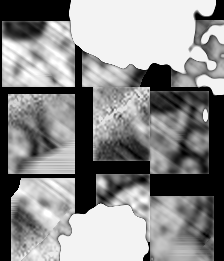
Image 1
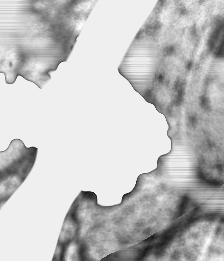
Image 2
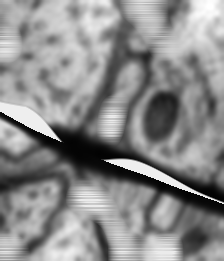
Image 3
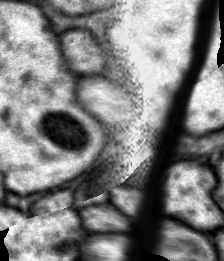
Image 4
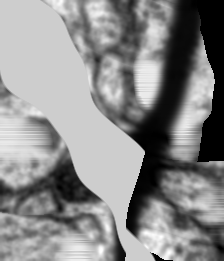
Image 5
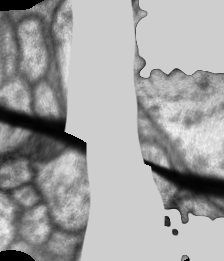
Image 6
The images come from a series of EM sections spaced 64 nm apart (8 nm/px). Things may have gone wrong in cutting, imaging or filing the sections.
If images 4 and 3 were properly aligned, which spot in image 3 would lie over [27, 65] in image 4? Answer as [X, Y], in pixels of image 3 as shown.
[194, 45]

